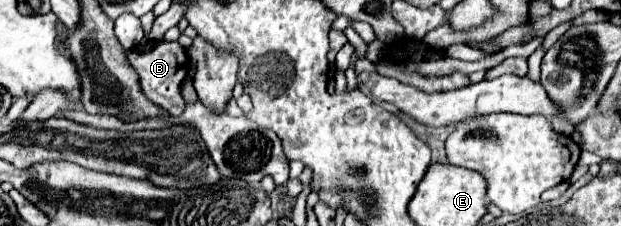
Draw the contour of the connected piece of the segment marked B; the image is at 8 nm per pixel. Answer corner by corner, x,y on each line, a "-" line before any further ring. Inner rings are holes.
157,42
153,46
135,46
131,50
127,50
127,60
133,66
133,70
139,74
139,86
141,92
155,102
157,106
161,106
165,112
169,112
171,116
177,116
183,112
185,102
181,98
181,84
187,78
189,72
189,58
185,48
179,42

